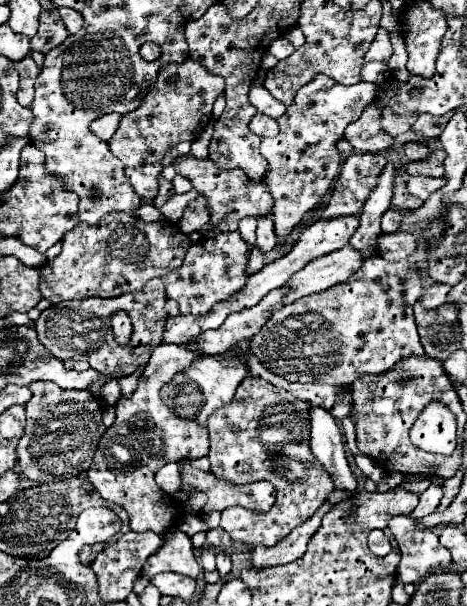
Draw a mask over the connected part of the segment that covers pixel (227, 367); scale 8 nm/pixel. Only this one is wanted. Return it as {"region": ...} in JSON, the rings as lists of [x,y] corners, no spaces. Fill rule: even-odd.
{"region":[[[203,357],[183,373],[187,377],[195,377],[195,383],[205,395],[205,405],[196,417],[199,425],[205,425],[213,411],[229,405],[233,401],[235,389],[247,377],[245,365],[237,365],[237,361],[215,361],[215,357]]]}

